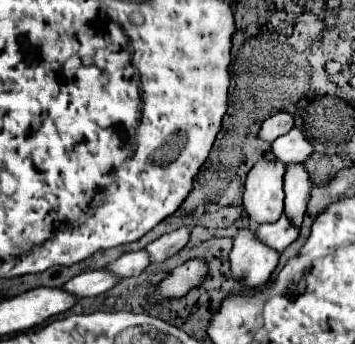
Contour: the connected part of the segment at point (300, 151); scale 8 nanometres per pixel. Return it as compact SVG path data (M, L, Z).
M293 127L289 133L277 137L273 141L273 153L279 161L287 163L299 163L313 155L313 145L305 137L305 133L299 127Z

